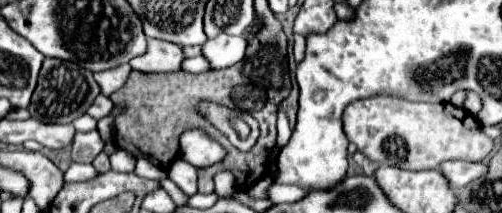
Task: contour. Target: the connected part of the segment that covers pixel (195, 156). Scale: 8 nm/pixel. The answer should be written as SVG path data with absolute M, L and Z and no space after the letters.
M192 128L180 136L180 158L190 162L194 168L208 168L224 160L226 150L204 130Z

